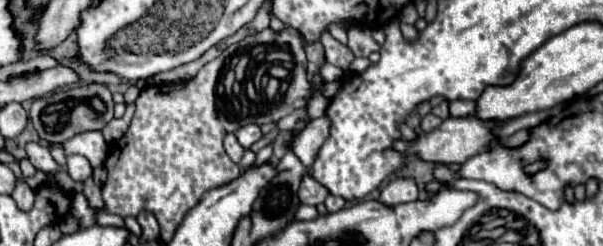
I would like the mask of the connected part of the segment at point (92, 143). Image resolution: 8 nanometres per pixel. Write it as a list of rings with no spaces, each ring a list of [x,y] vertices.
[[[98,130],[82,132],[64,142],[64,152],[82,154],[90,160],[92,166],[100,166],[106,160],[106,140],[104,140],[102,132],[98,132]]]

